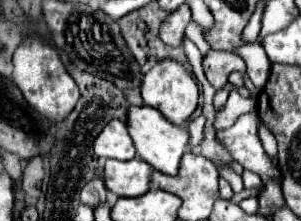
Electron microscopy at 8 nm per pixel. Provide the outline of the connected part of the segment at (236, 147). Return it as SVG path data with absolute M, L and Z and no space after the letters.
M253 111L241 115L233 127L219 131L217 139L231 153L231 157L243 165L243 169L249 169L261 177L261 189L265 189L271 179L281 183L281 171L267 157L257 129L259 117Z

